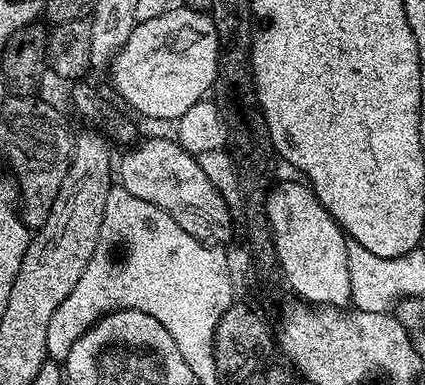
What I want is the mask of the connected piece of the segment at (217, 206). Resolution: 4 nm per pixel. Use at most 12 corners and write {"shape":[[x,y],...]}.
{"shape":[[172,137],[119,158],[120,185],[201,242],[233,234],[230,203]]}

